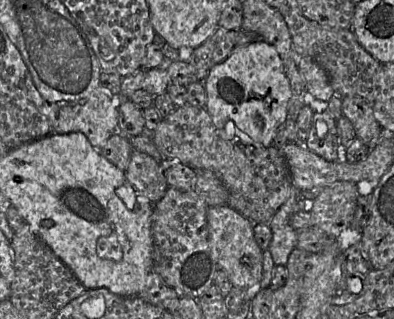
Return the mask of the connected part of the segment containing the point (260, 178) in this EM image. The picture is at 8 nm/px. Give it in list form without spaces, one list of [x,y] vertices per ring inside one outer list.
[[[188,104],[177,107],[171,114],[163,118],[157,128],[151,132],[151,137],[162,155],[162,160],[178,159],[193,169],[206,169],[214,172],[229,192],[228,205],[253,224],[268,224],[289,196],[292,178],[282,150],[273,145],[263,148],[245,146],[236,136],[233,140],[221,138],[205,108]]]

